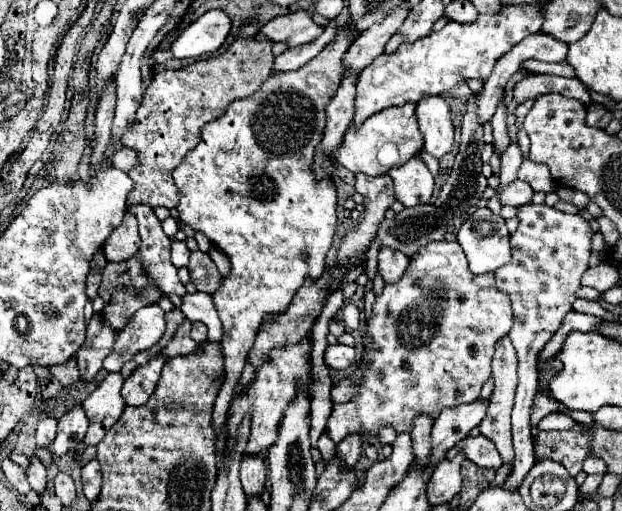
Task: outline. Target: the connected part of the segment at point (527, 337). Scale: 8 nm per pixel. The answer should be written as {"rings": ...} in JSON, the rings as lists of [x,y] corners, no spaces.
{"rings":[[[521,205],[517,209],[519,229],[511,235],[511,263],[495,271],[497,289],[507,293],[513,307],[513,329],[509,339],[519,357],[519,385],[515,395],[515,407],[511,415],[515,461],[513,469],[503,481],[501,489],[517,493],[525,475],[535,465],[533,435],[531,435],[531,405],[537,395],[537,355],[545,343],[559,329],[563,317],[573,309],[577,291],[581,287],[581,275],[589,267],[591,255],[591,227],[577,215],[555,211],[547,205]]]}

